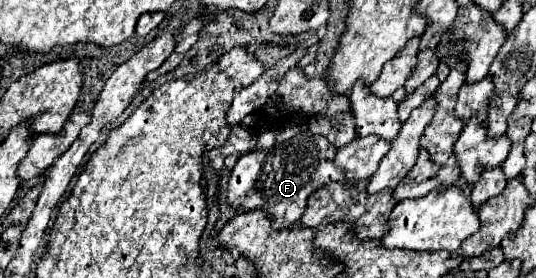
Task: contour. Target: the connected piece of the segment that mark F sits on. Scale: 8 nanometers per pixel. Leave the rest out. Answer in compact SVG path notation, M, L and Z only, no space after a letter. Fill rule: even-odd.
M301 131L285 143L277 143L269 151L247 153L233 167L227 193L229 205L245 211L253 211L257 207L263 209L273 217L273 229L293 225L301 219L301 213L305 213L309 193L333 181L343 181L345 173L333 165L335 153L337 149L333 149L333 143L327 141L327 137L309 131Z

